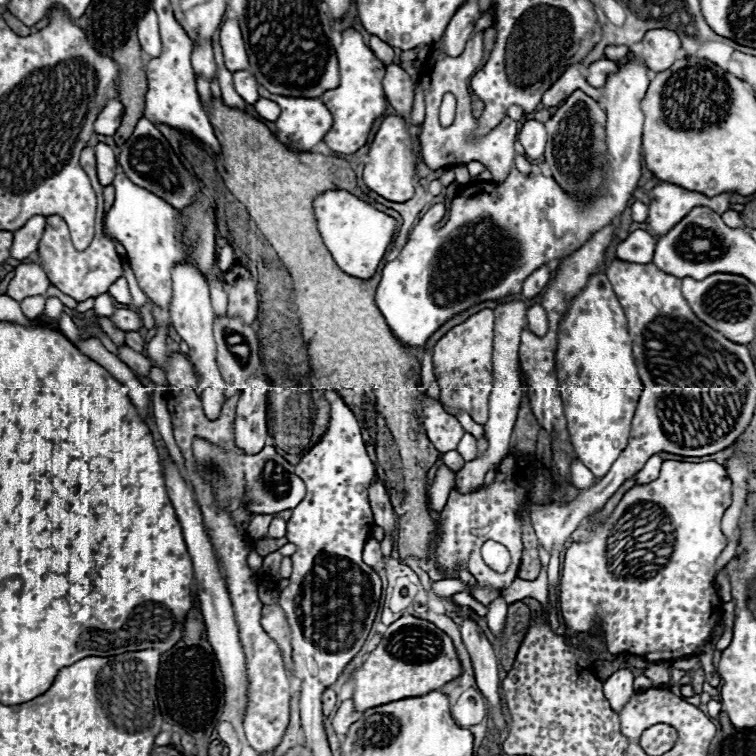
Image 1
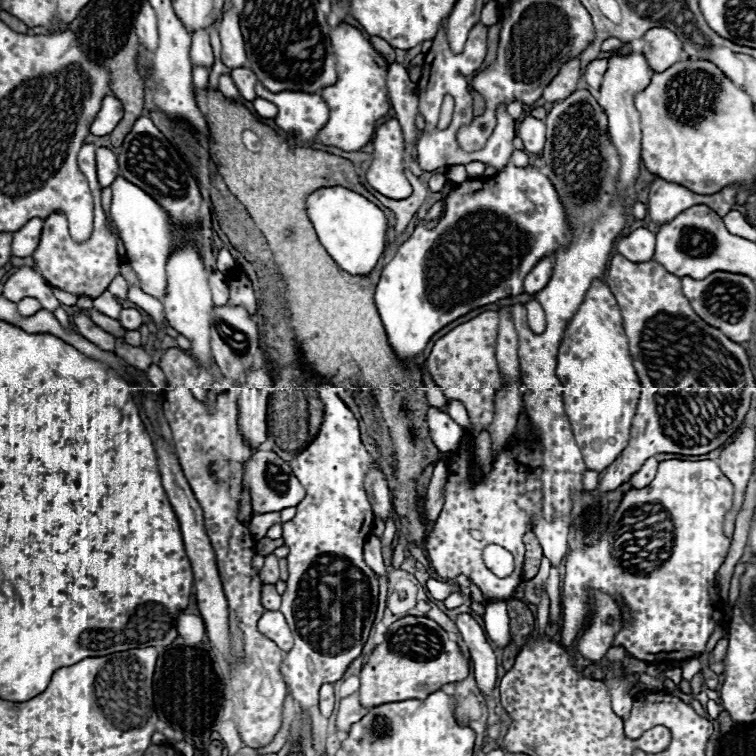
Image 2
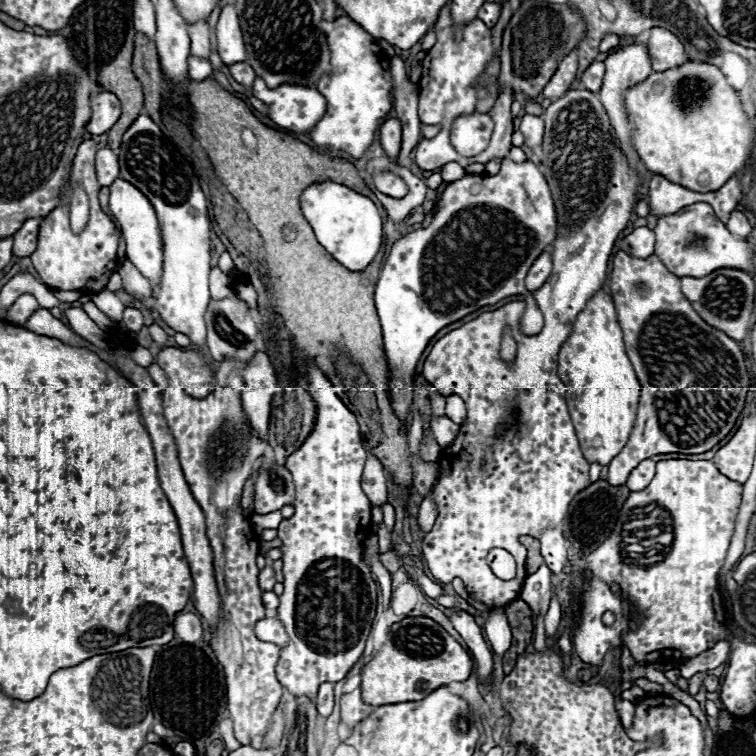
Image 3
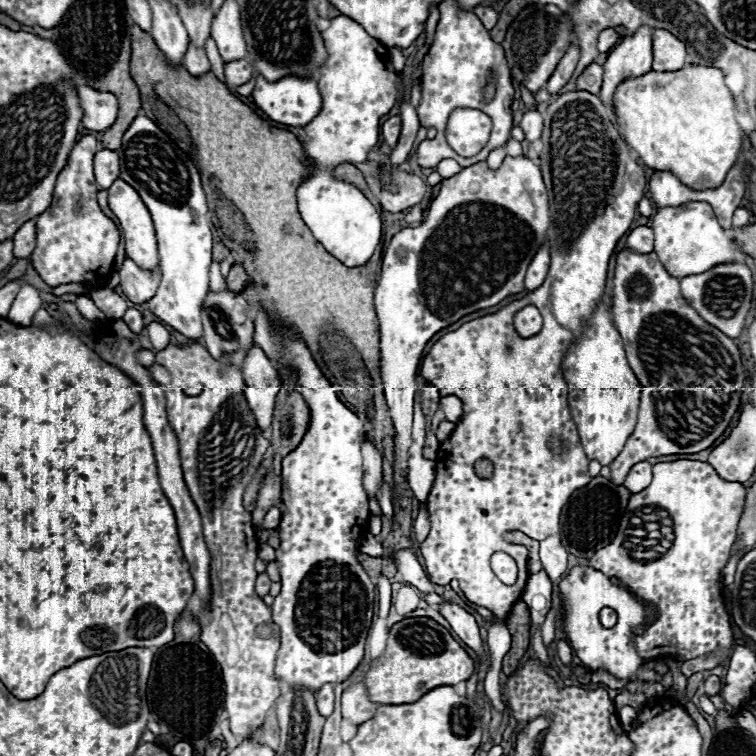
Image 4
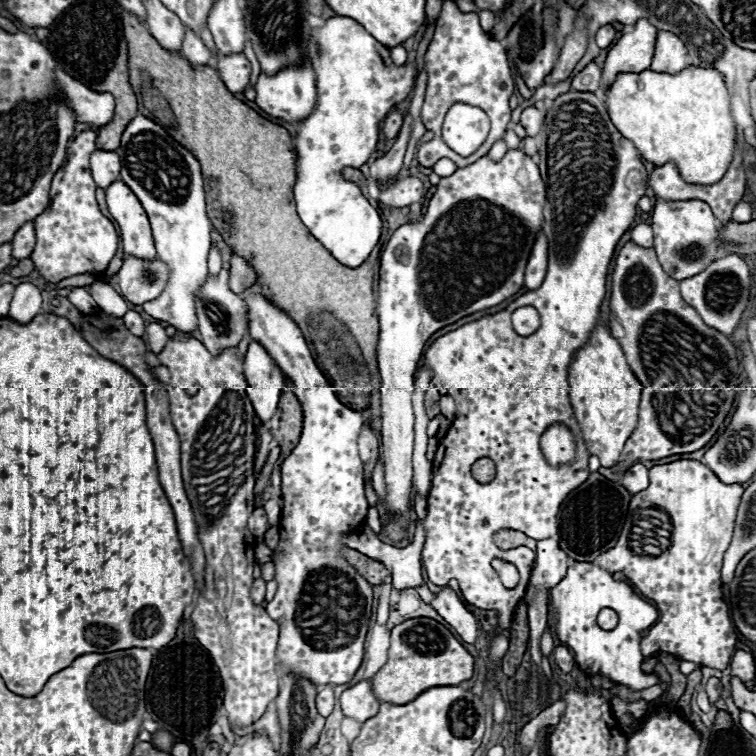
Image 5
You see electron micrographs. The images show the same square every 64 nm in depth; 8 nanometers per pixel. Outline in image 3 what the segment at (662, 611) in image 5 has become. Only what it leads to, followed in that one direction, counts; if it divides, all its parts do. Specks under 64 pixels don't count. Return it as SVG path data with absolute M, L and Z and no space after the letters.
M662 460L656 464L654 480L640 492L630 492L623 509L645 507L653 502L662 506L672 516L674 539L670 554L660 562L660 566L652 566L652 570L640 570L640 566L624 566L620 562L620 543L622 539L606 540L590 554L584 554L572 562L572 580L578 576L596 576L608 586L618 584L622 594L634 604L638 612L638 628L628 630L622 636L624 646L632 652L638 662L660 660L660 658L690 659L714 646L716 640L726 640L728 630L724 626L724 610L718 592L718 572L724 566L724 558L730 546L730 538L734 532L734 522L738 514L742 498L742 486L728 480L718 472L718 468L710 460Z

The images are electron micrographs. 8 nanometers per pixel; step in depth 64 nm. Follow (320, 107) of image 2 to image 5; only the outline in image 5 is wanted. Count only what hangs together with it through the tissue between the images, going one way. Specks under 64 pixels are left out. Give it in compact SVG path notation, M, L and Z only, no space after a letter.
M304 64L300 68L284 68L280 74L266 76L260 74L256 82L256 104L270 116L280 118L284 122L302 122L306 120L316 106L316 78L310 64Z

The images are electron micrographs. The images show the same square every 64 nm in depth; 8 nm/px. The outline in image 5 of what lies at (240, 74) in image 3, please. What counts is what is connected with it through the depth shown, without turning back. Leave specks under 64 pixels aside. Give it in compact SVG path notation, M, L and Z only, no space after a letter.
M232 54L228 58L224 58L224 56L218 58L218 70L220 70L220 76L222 76L224 84L228 86L228 90L236 94L236 92L242 92L244 86L248 84L252 68L244 54Z

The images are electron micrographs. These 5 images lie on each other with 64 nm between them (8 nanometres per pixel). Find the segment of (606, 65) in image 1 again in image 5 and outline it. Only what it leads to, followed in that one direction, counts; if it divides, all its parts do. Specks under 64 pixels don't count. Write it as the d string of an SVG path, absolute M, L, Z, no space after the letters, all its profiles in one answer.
M590 62L578 76L574 76L572 90L596 92L600 88L600 76L602 76L602 68L598 68L594 62Z

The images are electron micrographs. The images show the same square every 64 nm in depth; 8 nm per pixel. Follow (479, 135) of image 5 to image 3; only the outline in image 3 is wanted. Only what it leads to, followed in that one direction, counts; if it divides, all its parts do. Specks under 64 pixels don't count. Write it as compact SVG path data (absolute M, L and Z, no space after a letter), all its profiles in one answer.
M470 114L470 116L460 116L456 118L454 126L452 126L452 146L464 154L464 156L472 156L484 150L484 146L488 146L488 140L492 136L494 130L494 122L488 114Z

